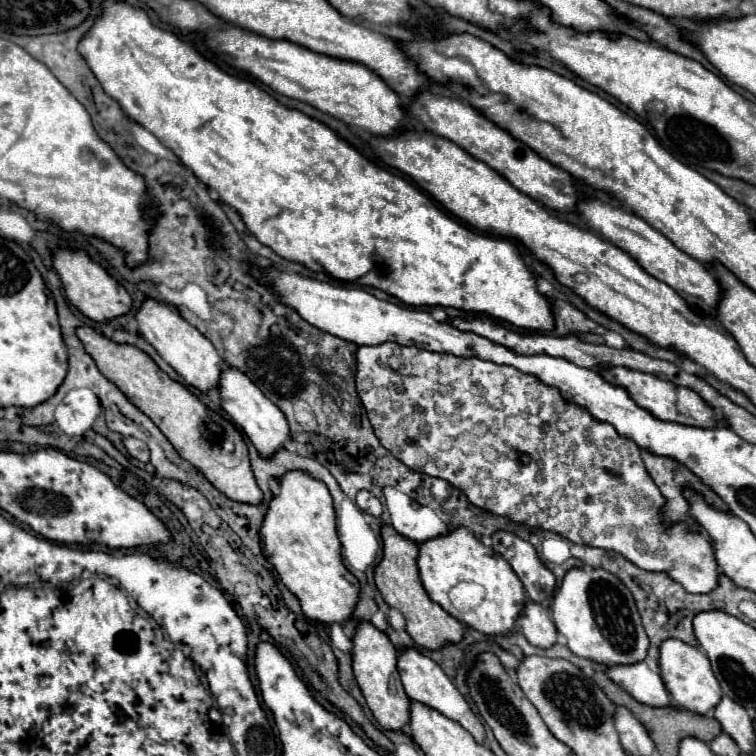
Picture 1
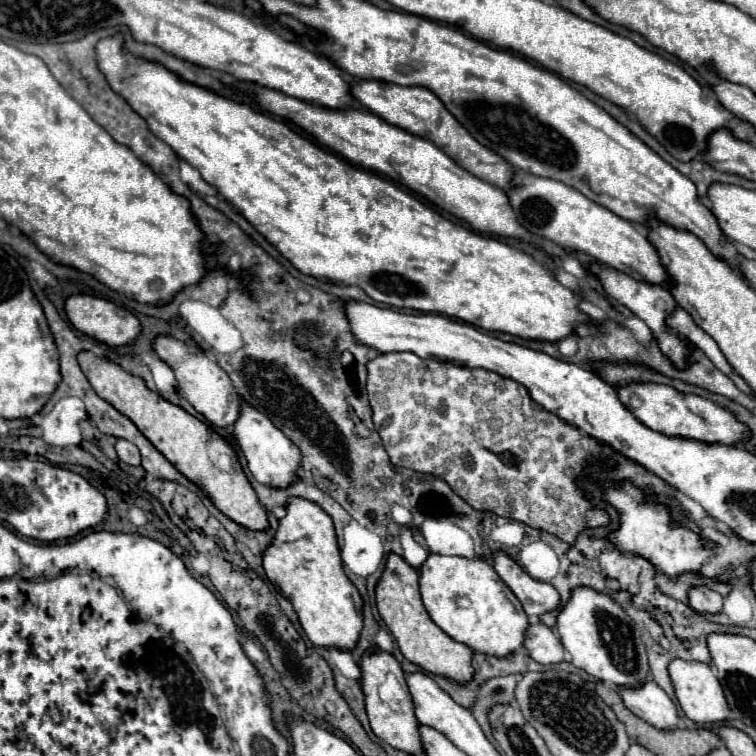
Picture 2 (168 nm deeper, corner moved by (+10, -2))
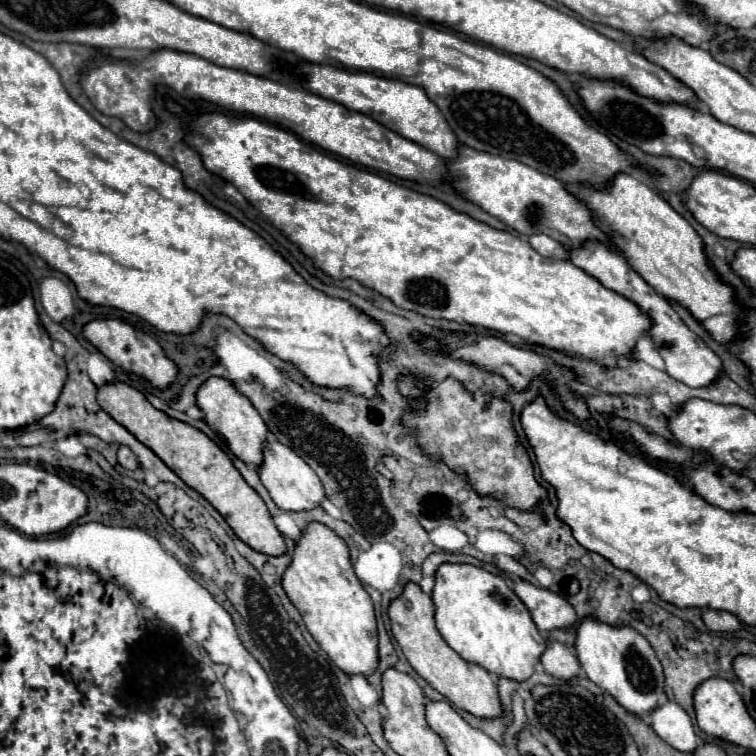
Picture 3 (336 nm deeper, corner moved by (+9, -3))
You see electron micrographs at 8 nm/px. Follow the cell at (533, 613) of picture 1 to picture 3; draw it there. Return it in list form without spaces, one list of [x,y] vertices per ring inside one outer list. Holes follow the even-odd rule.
[[[548,641],[546,651],[540,657],[540,663],[556,679],[572,679],[580,671],[580,663],[574,651],[558,641]]]

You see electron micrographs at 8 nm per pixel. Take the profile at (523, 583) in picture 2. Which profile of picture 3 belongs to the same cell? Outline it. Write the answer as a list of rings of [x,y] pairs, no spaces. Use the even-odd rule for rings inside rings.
[[[516,581],[512,589],[522,599],[522,603],[528,607],[540,631],[550,631],[556,627],[568,629],[574,625],[576,613],[572,605],[558,593],[550,589],[538,589],[536,585],[528,581]]]

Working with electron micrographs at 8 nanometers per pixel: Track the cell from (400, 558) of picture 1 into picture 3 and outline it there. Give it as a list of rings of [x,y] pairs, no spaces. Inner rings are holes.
[[[408,581],[402,595],[398,595],[388,605],[388,617],[392,625],[392,635],[402,647],[404,657],[414,667],[414,671],[426,679],[436,691],[440,691],[454,707],[466,709],[476,717],[498,717],[502,713],[496,679],[476,663],[464,661],[456,651],[452,651],[434,625],[434,605],[430,595],[426,595],[420,585]]]

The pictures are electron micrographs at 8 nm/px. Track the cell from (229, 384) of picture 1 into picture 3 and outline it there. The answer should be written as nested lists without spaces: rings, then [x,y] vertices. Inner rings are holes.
[[[276,439],[266,443],[266,447],[262,449],[262,455],[264,455],[264,459],[258,465],[258,475],[262,479],[262,485],[268,489],[272,501],[280,509],[304,511],[304,509],[312,509],[312,507],[320,505],[320,501],[324,497],[324,487],[304,459],[300,459],[290,447],[286,447],[284,443],[278,443]]]

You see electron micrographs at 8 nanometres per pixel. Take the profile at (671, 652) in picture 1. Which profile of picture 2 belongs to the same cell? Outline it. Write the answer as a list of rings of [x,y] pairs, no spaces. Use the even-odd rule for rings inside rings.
[[[673,660],[669,664],[669,674],[671,674],[671,680],[673,680],[673,688],[675,688],[679,706],[689,720],[693,720],[695,724],[701,724],[701,726],[703,724],[719,724],[719,722],[729,720],[727,698],[723,694],[723,688],[721,688],[717,676],[713,674],[713,670],[707,664]]]

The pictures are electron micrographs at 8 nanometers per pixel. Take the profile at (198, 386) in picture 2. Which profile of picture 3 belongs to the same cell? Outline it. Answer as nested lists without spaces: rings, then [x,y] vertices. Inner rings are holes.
[[[208,377],[196,391],[196,403],[198,409],[204,413],[204,419],[210,425],[210,429],[224,437],[230,451],[246,465],[258,467],[262,461],[262,447],[268,441],[268,429],[258,411],[254,409],[254,405],[246,399],[246,395],[242,395],[228,379]]]

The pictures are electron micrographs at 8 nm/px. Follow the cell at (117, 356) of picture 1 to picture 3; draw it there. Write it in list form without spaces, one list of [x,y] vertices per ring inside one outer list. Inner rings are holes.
[[[122,381],[98,387],[98,405],[138,441],[152,449],[188,487],[204,495],[244,543],[268,555],[282,555],[286,551],[284,539],[260,495],[242,479],[230,457],[208,435],[184,421],[168,417],[164,411],[158,411],[138,389]]]

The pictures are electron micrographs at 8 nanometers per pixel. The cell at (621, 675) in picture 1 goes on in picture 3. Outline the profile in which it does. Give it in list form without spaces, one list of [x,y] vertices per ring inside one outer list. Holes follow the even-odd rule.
[[[660,703],[654,707],[654,711],[648,713],[648,723],[654,727],[658,737],[678,751],[694,751],[698,745],[692,721],[678,703]]]

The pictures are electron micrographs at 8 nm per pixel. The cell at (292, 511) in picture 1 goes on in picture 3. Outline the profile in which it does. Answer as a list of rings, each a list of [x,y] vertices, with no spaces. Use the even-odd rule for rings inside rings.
[[[310,521],[296,541],[290,567],[282,575],[282,589],[300,611],[306,629],[320,649],[344,673],[368,675],[378,667],[378,633],[372,601],[354,575],[350,553],[342,537],[328,525]]]

